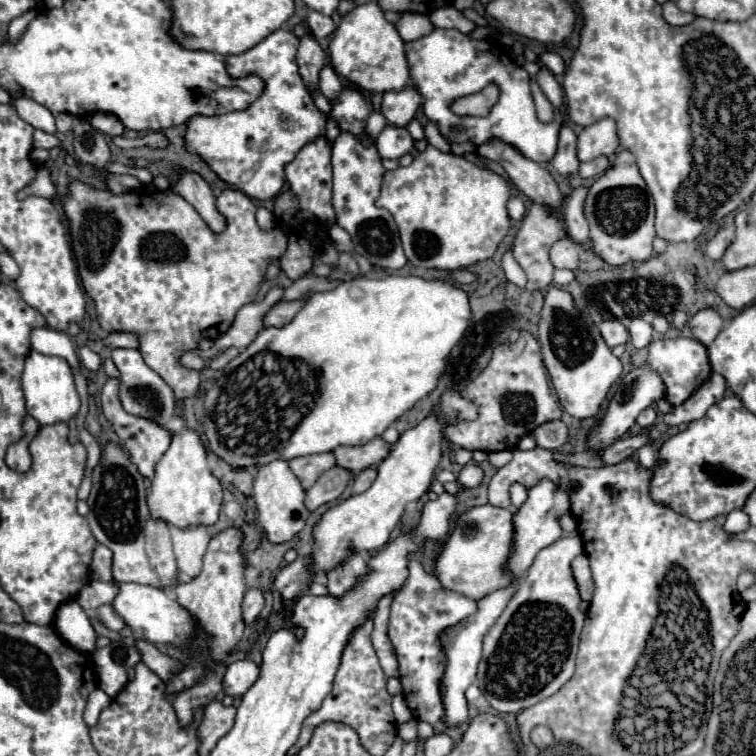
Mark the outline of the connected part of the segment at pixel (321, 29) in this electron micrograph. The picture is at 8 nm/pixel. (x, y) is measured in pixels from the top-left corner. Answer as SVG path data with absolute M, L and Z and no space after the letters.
M309 11L309 15L307 15L305 21L307 21L311 33L313 33L315 37L319 37L319 39L323 39L323 37L327 37L327 35L331 35L331 33L335 31L335 25L333 25L331 17L321 15L321 13L317 13L317 11Z

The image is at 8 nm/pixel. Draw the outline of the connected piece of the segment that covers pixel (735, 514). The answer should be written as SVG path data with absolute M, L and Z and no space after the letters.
M741 509L731 511L725 519L725 525L723 525L725 531L745 531L747 527L749 527L749 517Z

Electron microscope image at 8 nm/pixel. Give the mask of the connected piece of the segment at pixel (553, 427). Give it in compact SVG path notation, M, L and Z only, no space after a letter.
M549 421L539 425L539 429L535 429L531 435L539 447L553 451L567 441L567 427L563 421Z

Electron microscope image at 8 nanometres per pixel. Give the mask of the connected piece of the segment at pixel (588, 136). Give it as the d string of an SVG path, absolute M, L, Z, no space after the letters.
M601 119L585 127L577 137L577 157L581 163L593 161L601 155L611 155L617 149L619 149L619 139L613 119Z

